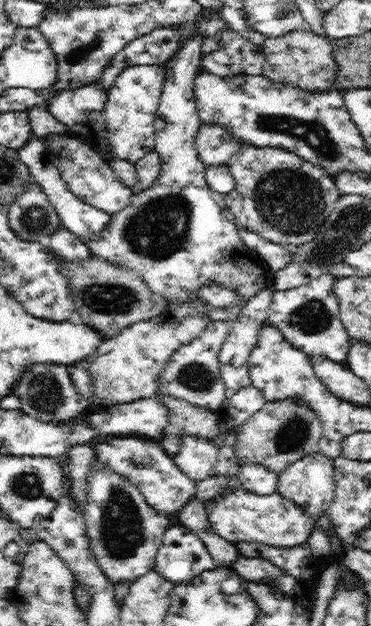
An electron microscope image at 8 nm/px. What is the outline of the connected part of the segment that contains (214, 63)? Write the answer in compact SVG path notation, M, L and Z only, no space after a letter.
M235 30L208 37L202 42L204 59L201 62L201 70L226 78L230 75L262 75L262 66L265 65L266 58L263 46L250 43Z

